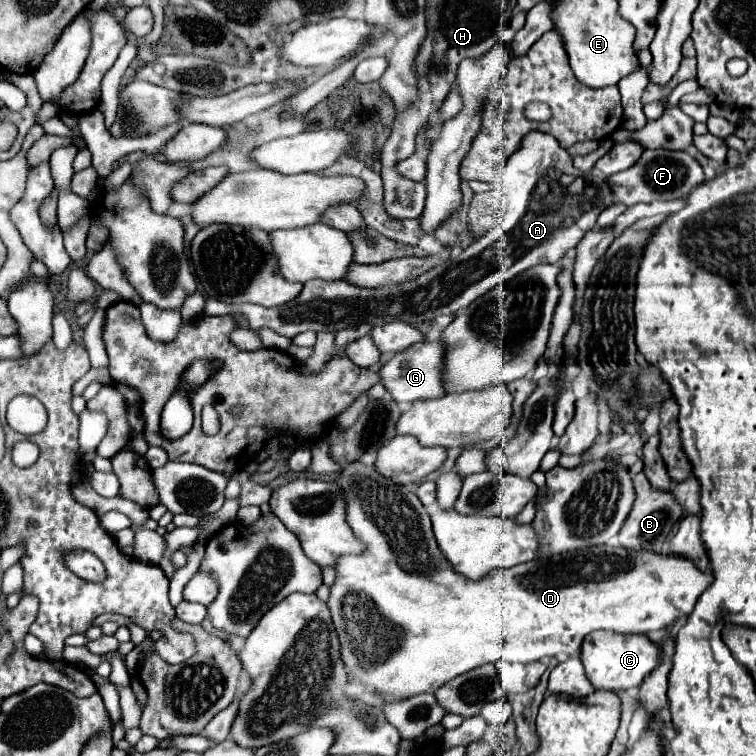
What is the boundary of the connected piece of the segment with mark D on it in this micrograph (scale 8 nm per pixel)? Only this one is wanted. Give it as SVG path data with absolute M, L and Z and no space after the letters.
M360 460L350 462L348 466L344 466L336 484L340 486L342 496L346 500L348 524L350 524L354 536L364 544L364 552L362 554L340 556L336 560L336 568L334 568L336 570L336 580L330 586L328 608L332 612L332 620L334 620L336 632L340 636L342 656L344 656L346 668L350 670L350 676L360 680L366 686L372 686L386 700L404 700L408 696L416 696L416 694L424 694L424 692L436 692L436 688L440 688L448 680L456 678L456 676L460 676L460 674L464 674L472 668L478 668L482 664L488 664L488 662L504 660L504 662L530 664L530 662L536 662L544 656L558 656L558 654L576 656L576 652L580 652L580 640L584 640L584 636L588 632L594 632L594 630L640 632L640 634L658 632L660 628L672 626L680 616L688 616L692 612L694 604L696 604L698 594L702 594L706 590L706 586L712 582L712 574L700 572L694 564L688 564L688 560L676 560L676 556L664 556L664 552L662 554L656 554L656 552L628 552L620 546L598 546L598 548L570 552L570 554L562 554L562 556L550 556L548 564L546 564L546 560L532 560L532 562L518 564L516 568L490 572L482 580L472 582L472 580L456 574L452 570L452 566L448 564L448 560L442 556L440 548L436 546L430 516L428 516L424 504L406 486L384 478L382 474L376 472L376 468L372 464L362 464Z

